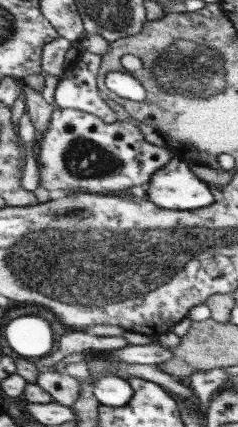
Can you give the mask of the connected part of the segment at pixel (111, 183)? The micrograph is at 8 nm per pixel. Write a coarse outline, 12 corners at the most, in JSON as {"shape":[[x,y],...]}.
{"shape":[[56,109],[39,184],[112,195],[170,160],[136,125]]}

